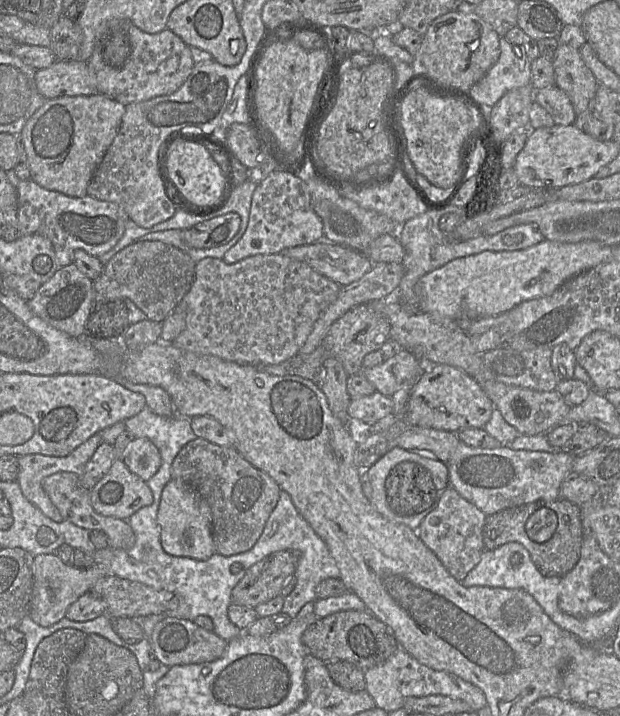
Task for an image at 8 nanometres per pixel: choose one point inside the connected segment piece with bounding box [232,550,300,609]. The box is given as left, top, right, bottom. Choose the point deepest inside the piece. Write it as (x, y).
(263, 581)

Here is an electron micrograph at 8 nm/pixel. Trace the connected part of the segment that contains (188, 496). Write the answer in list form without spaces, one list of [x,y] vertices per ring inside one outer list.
[[[170,480],[163,488],[157,512],[163,550],[176,557],[207,560],[216,553],[207,502],[190,486]]]

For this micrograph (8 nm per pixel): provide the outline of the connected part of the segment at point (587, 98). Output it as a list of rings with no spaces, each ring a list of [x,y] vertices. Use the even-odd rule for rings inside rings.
[[[559,44],[552,60],[555,85],[569,97],[576,115],[591,110],[598,82],[578,49]]]

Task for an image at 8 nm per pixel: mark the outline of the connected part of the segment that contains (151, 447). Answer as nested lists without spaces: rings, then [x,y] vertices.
[[[135,438],[120,458],[127,468],[147,482],[161,466],[158,448],[147,438]]]

